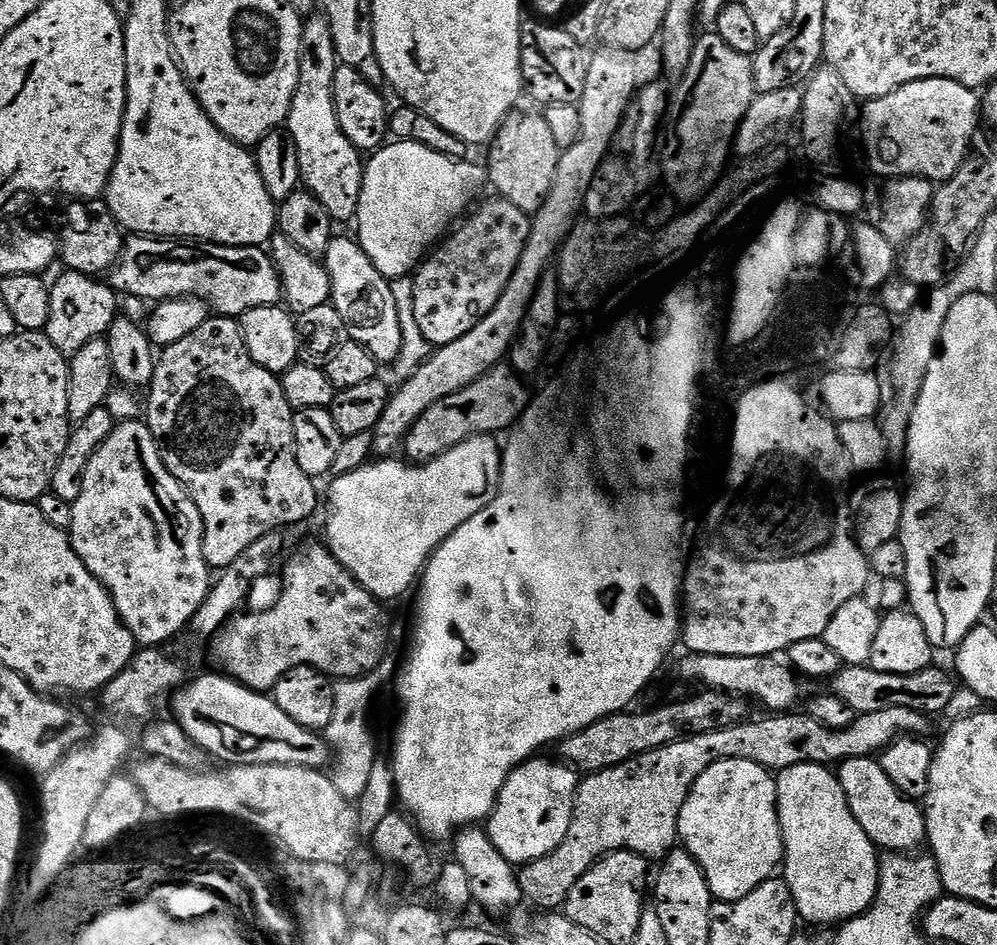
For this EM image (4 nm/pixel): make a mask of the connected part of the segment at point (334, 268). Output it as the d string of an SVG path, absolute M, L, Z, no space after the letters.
M333 235L322 253L322 265L328 275L330 303L338 314L347 339L366 349L377 365L388 364L400 352L400 324L384 293L386 281L376 273L370 258L351 235Z

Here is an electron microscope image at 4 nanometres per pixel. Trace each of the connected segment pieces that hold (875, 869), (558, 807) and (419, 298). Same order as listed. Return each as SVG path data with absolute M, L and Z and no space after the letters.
M799 764L798 766L790 766L784 769L783 772L776 776L776 809L778 810L780 829L782 830L782 838L784 839L782 879L790 886L790 894L794 898L797 917L799 917L803 923L805 920L808 924L833 924L833 926L839 926L868 911L868 909L876 903L876 891L880 885L881 857L878 855L876 845L870 842L866 830L862 830L862 826L858 826L858 822L854 818L854 814L848 805L846 794L840 785L839 775L827 764Z
M533 758L531 760L526 760L524 763L517 766L513 772L508 773L506 782L502 786L502 790L496 799L494 810L488 816L486 821L486 831L488 833L488 837L490 838L490 842L494 846L494 850L498 850L498 854L500 854L502 858L508 860L508 863L513 866L523 866L525 864L529 864L530 862L534 862L543 856L549 856L549 854L552 853L553 850L555 850L555 848L557 848L558 845L560 845L560 843L566 838L566 830L570 830L570 818L572 817L574 802L576 801L576 789L580 787L581 777L577 774L574 768L567 766L562 762L555 762L556 764L551 764L548 760L540 759L541 758Z
M499 198L491 199L485 204L477 203L425 255L411 277L411 280L413 279L412 320L416 323L417 330L432 343L432 346L454 342L458 338L462 338L462 334L466 334L466 330L473 328L477 320L496 305L506 282L510 280L510 274L516 269L518 258L524 249L524 238L528 235L529 217L510 202Z

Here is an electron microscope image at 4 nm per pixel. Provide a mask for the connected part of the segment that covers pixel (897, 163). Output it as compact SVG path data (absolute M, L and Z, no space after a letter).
M926 78L918 82L910 82L906 86L902 86L898 90L894 90L890 94L886 94L877 100L869 100L863 105L864 113L860 116L860 140L864 143L864 156L868 159L868 168L876 176L884 176L880 178L915 178L921 182L927 180L936 180L935 182L943 182L954 176L964 161L969 159L970 151L968 146L974 132L974 128L980 120L980 96L973 89L962 86L953 80L946 78Z

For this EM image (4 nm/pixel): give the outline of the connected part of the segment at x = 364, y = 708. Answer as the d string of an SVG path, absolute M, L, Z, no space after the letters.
M381 662L375 671L354 680L341 680L334 687L334 722L325 728L322 735L330 749L334 767L330 775L338 794L349 802L356 802L366 786L369 785L370 770L374 770L374 762L378 758L376 740L372 737L372 703L384 683L391 681L394 672Z

